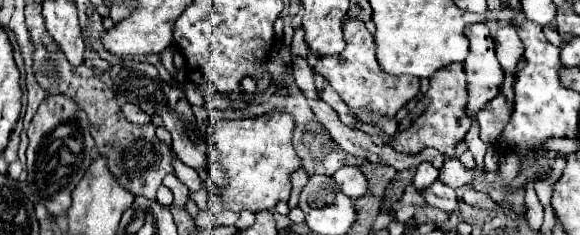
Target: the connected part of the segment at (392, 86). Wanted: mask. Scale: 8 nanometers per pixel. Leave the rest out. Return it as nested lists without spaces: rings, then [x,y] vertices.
[[[344,20],[344,40],[344,52],[340,56],[318,58],[314,72],[326,76],[330,86],[348,106],[370,108],[386,116],[394,116],[408,100],[418,96],[420,82],[416,76],[388,76],[388,72],[382,72],[374,54],[374,36],[366,30],[362,20]]]

